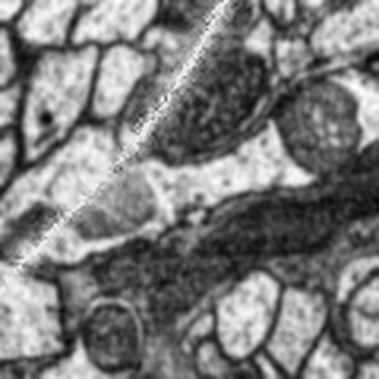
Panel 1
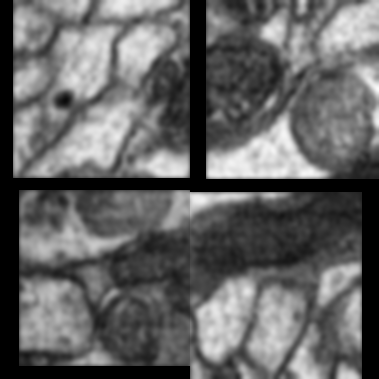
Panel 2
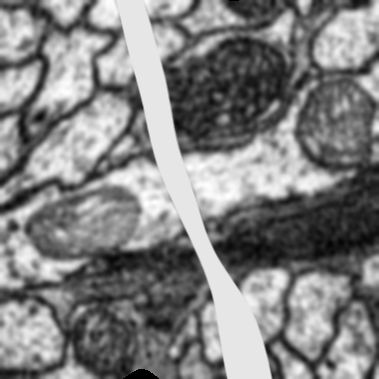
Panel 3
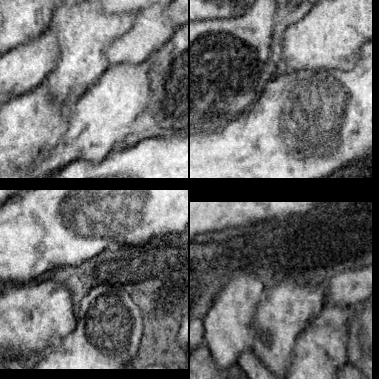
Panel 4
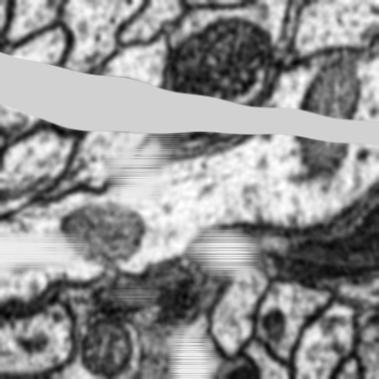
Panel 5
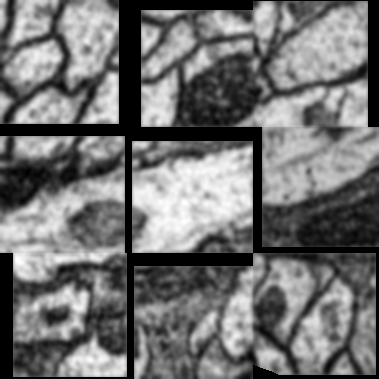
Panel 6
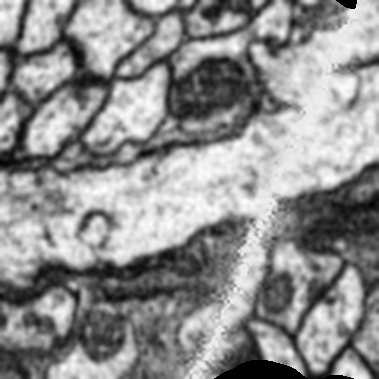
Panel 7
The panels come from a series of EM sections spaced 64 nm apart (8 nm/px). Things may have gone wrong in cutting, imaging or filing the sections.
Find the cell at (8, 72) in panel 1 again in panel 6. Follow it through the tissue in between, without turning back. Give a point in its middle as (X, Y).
(35, 7)

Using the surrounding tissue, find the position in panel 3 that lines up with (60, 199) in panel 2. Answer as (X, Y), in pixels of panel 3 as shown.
(11, 222)

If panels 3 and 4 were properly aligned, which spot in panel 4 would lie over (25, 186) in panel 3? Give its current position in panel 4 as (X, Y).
(51, 166)

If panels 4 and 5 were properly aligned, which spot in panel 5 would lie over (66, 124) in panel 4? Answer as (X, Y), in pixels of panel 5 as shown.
(63, 162)

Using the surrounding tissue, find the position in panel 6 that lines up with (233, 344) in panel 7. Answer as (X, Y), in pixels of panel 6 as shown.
(239, 367)

